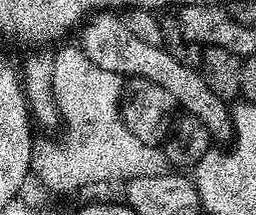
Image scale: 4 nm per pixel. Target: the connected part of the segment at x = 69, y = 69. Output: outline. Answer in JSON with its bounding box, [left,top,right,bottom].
[31,46,169,191]

